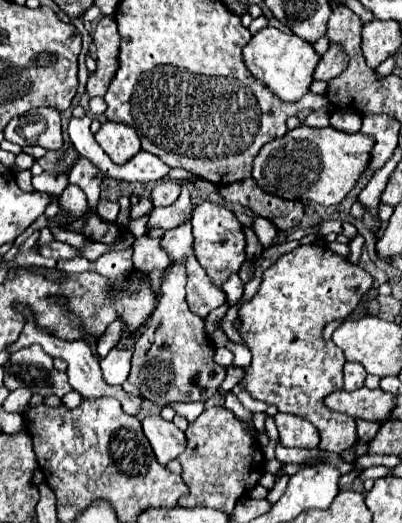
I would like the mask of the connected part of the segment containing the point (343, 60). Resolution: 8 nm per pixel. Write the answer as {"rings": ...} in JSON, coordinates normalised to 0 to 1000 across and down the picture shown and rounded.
{"rings":[[[821,86],[821,94],[796,109],[796,120],[781,136],[781,151],[786,155],[821,155],[831,147],[841,147],[866,124],[866,105],[841,90],[841,86]]]}

